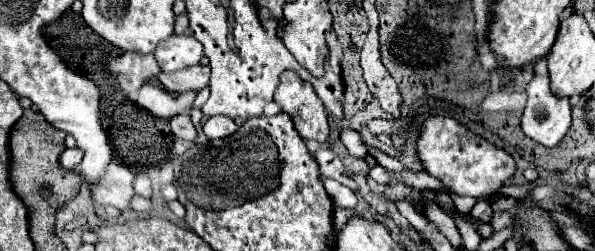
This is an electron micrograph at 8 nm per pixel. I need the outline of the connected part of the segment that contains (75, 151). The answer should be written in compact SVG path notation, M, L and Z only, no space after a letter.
M68 148L68 150L64 150L64 154L60 156L60 164L62 164L64 168L76 168L76 166L80 164L82 156L84 156L84 152L82 152L80 148Z

